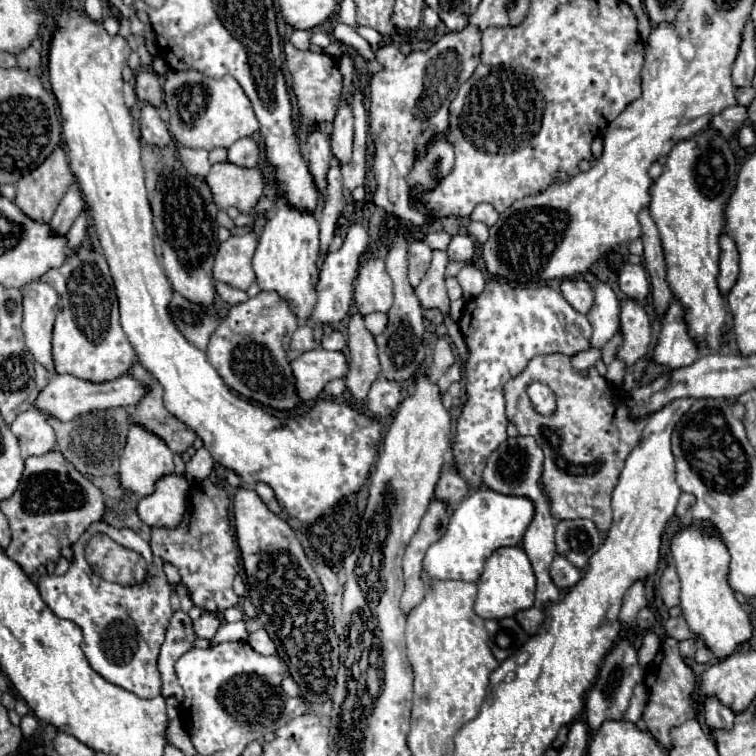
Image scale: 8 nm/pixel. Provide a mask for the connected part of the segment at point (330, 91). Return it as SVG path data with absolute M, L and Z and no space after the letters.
M285 42L285 62L287 68L291 72L293 78L293 90L297 94L297 102L303 114L303 122L307 126L313 124L329 124L335 120L337 108L339 108L339 98L341 98L341 90L343 90L343 76L339 72L337 60L327 56L325 52L311 52L311 50L297 50L295 46L291 46L291 42Z

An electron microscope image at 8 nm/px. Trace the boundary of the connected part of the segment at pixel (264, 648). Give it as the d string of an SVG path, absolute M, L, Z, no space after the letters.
M259 628L259 630L253 632L253 634L249 634L247 642L249 642L249 646L251 646L255 652L259 652L259 654L263 654L263 656L269 656L269 654L275 654L275 652L277 652L277 650L275 650L275 644L271 642L271 638L267 636L267 632L265 632L263 628Z

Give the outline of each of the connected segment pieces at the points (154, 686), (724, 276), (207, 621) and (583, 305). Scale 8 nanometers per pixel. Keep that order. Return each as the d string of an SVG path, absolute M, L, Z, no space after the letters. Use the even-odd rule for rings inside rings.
M105 522L91 524L85 534L73 544L75 560L63 576L43 576L37 582L43 602L59 616L75 622L83 632L83 652L95 672L99 672L105 680L123 690L137 694L139 698L155 698L161 694L161 678L157 672L157 656L163 644L167 622L173 614L169 596L171 584L165 578L163 562L153 560L149 544L133 530L117 530L107 526ZM107 534L111 540L123 544L125 548L141 554L151 566L151 578L137 586L121 586L115 582L107 582L99 578L85 560L85 546L91 536Z
M727 234L719 238L719 246L721 246L721 258L719 258L717 284L719 284L721 294L727 296L739 276L739 252L733 238L729 238Z
M203 612L201 618L197 622L193 622L195 634L199 638L207 638L207 640L211 640L215 636L219 626L221 626L221 618L215 612Z
M565 278L561 282L561 294L581 314L587 314L589 308L593 306L593 290L591 290L591 286L585 280Z

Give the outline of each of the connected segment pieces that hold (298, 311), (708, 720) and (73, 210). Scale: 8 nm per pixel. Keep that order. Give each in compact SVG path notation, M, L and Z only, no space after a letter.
M283 204L275 216L263 228L259 238L259 246L253 256L253 272L257 276L257 284L261 290L275 290L299 320L309 320L311 310L315 306L315 286L319 282L317 270L317 254L319 254L319 224L315 216L293 210Z
M705 698L705 724L709 730L731 730L735 716L733 712L719 704L715 698Z
M73 182L73 184L69 186L67 194L63 196L63 200L61 200L61 204L59 204L53 220L51 220L53 232L57 232L57 234L67 234L69 228L71 228L71 224L75 222L77 214L83 210L83 206L85 206L85 200L83 200L83 194L81 194L81 190L79 190L79 184Z

